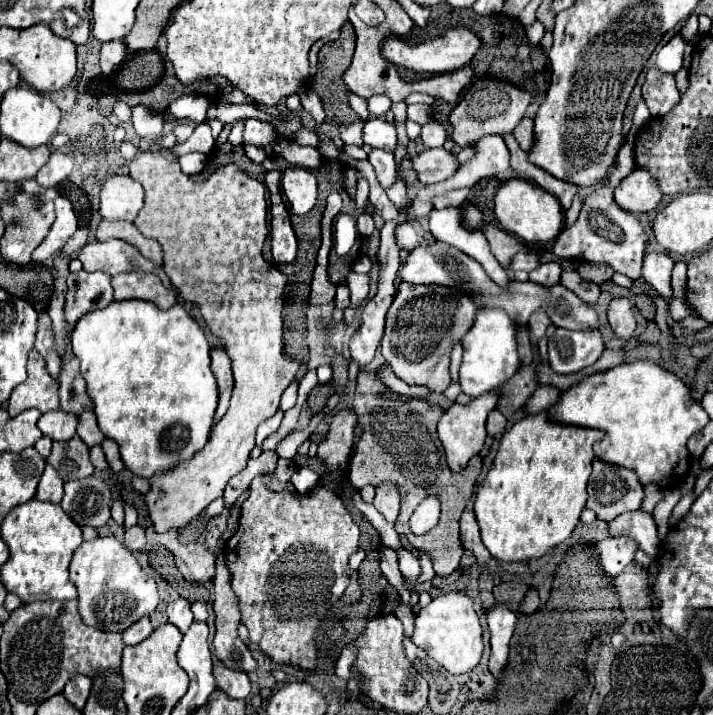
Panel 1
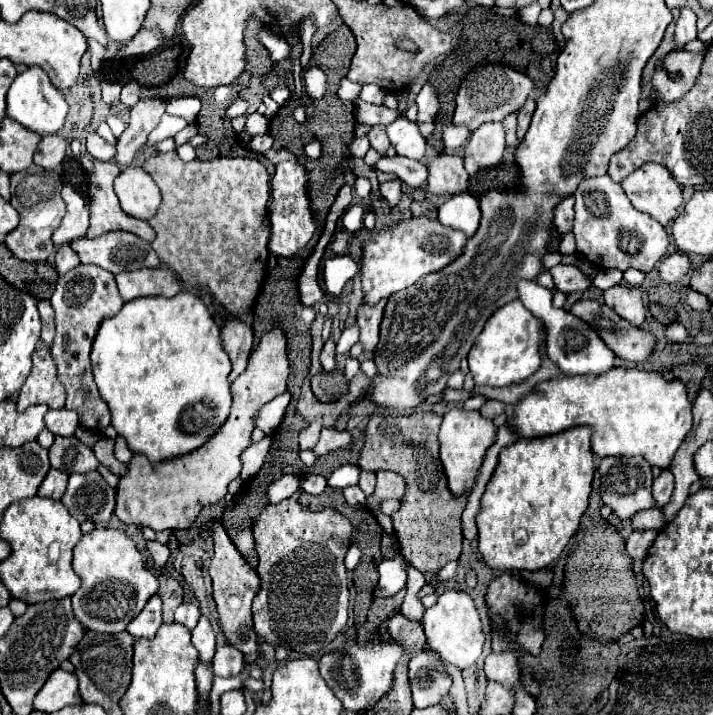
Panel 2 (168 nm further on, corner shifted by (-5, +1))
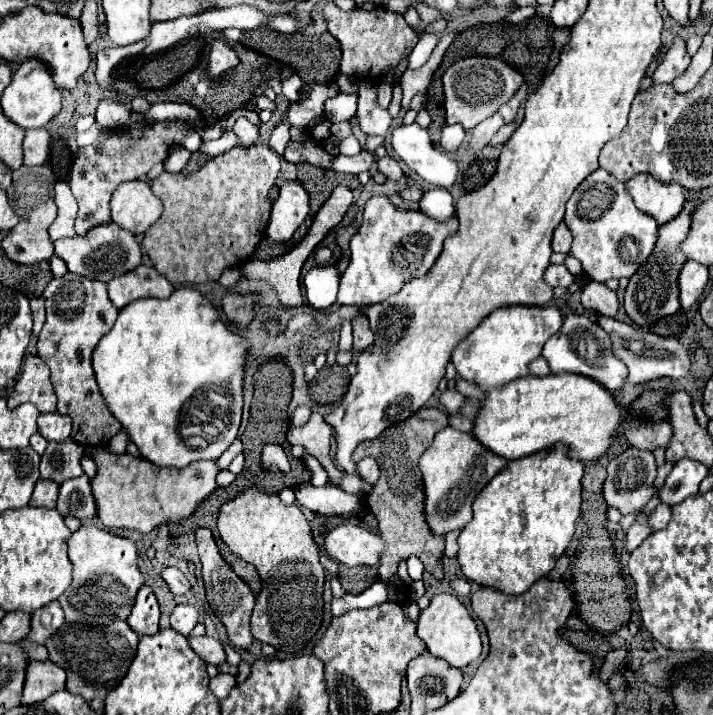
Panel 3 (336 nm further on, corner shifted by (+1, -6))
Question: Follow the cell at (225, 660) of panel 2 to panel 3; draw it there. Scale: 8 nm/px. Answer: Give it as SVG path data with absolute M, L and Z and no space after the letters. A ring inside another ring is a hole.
M200 636L200 638L188 638L190 648L206 662L206 664L214 664L218 668L222 668L226 664L226 652L220 640L216 638L208 638L208 636Z

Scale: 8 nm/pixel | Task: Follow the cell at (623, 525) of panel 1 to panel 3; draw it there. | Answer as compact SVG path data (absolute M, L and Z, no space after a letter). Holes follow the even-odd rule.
M658 504L658 508L650 514L648 518L648 524L650 524L650 530L658 532L658 530L664 530L670 522L670 506L668 504Z

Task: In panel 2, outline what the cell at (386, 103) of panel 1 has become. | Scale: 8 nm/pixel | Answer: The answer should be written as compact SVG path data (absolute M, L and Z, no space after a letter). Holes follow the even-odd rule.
M364 85L358 93L358 99L366 101L366 103L374 103L374 105L382 105L382 99L386 95L386 89L378 87L378 85Z

